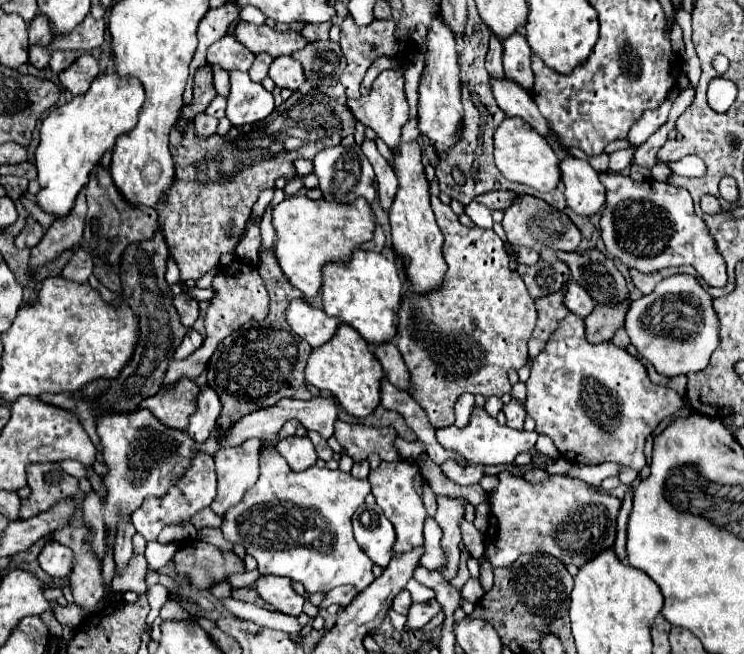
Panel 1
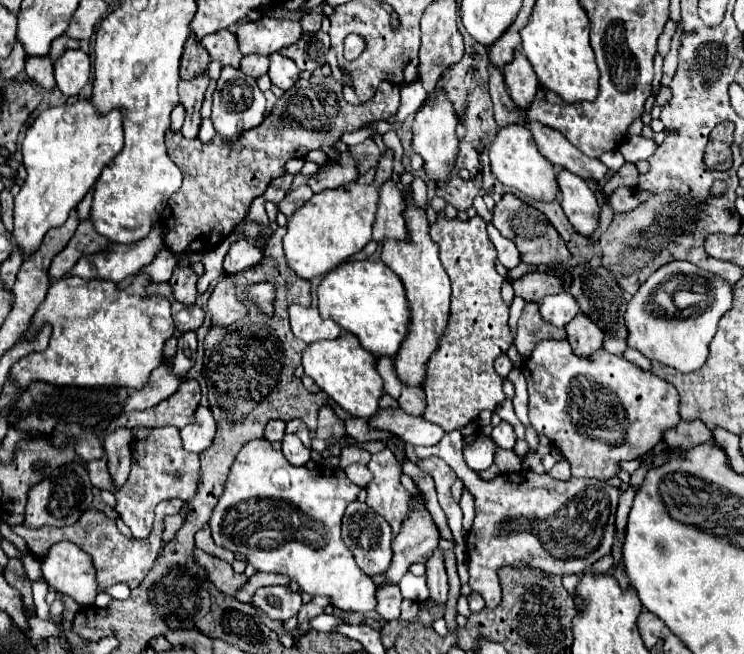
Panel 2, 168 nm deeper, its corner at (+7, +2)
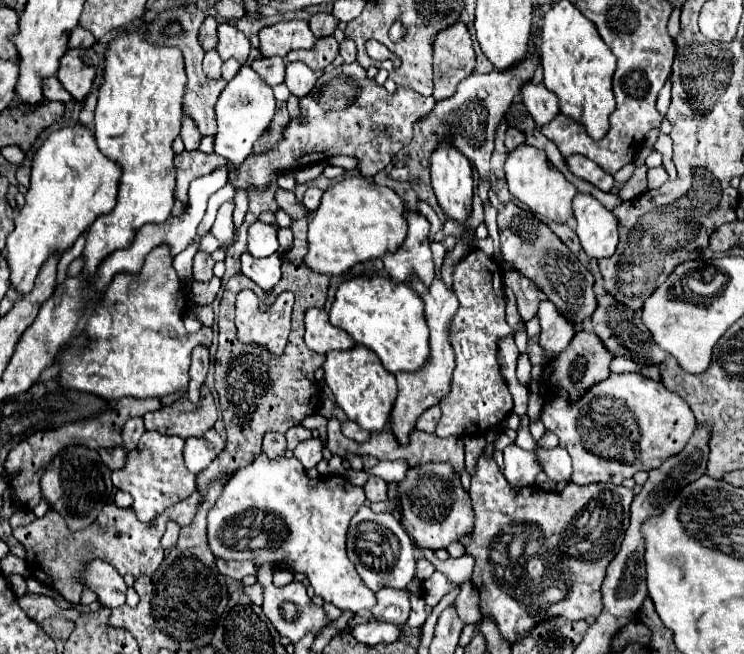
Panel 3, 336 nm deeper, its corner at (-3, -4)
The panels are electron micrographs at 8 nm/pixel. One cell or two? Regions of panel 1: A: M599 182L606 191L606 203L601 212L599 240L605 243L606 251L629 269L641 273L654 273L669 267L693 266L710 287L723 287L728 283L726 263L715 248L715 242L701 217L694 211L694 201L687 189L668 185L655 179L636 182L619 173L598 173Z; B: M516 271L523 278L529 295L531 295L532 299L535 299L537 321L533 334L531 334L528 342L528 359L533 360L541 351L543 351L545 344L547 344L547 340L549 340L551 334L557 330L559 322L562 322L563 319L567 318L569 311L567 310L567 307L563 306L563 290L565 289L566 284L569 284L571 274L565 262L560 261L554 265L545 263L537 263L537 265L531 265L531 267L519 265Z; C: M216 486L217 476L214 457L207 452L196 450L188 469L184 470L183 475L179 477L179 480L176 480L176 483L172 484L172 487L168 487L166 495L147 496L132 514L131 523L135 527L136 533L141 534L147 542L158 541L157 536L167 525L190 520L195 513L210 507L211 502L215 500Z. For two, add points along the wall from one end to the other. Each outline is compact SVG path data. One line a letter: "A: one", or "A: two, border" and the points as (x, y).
A: one
B: two, border (562, 291), (555, 291), (535, 299)
C: one

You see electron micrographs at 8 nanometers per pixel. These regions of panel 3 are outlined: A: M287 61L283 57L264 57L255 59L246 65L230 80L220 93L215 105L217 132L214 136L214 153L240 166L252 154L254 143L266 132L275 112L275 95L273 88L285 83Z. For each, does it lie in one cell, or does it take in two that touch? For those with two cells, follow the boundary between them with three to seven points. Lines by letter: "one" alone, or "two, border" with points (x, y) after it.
A: two, border (249, 66), (261, 77), (273, 87)

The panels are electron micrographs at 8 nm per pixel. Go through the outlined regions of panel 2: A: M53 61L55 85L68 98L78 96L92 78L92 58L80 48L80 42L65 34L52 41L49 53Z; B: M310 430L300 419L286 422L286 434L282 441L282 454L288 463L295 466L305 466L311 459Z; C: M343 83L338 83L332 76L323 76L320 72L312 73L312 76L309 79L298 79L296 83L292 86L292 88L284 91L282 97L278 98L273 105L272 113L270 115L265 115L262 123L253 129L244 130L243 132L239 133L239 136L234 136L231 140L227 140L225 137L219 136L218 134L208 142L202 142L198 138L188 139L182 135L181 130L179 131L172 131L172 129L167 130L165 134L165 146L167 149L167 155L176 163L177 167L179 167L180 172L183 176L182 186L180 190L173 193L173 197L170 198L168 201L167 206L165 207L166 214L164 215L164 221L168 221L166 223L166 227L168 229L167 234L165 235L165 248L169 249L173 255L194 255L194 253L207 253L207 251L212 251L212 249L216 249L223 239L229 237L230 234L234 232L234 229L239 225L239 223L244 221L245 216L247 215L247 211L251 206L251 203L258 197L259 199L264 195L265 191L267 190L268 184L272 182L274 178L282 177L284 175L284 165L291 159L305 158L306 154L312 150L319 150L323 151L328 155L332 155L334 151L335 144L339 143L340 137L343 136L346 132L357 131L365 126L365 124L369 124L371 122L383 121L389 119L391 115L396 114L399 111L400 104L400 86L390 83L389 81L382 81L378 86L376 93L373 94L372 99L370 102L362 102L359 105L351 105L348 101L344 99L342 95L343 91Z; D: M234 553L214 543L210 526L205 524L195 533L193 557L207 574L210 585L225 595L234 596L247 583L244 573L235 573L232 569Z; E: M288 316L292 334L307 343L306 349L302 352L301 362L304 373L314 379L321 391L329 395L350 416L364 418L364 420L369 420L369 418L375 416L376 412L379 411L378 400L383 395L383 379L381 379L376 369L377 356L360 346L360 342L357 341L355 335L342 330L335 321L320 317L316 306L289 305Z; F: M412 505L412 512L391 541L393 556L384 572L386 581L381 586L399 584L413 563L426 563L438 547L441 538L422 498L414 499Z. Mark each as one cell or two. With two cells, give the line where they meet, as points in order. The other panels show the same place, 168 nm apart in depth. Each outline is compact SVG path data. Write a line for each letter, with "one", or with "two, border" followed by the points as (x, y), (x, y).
A: two, border (80, 49), (69, 49), (54, 61)
B: two, border (286, 434), (292, 432), (308, 448)
C: one
D: two, border (195, 548), (201, 548), (205, 552), (230, 563)
E: two, border (343, 331), (334, 338), (320, 339), (307, 344)
F: one

